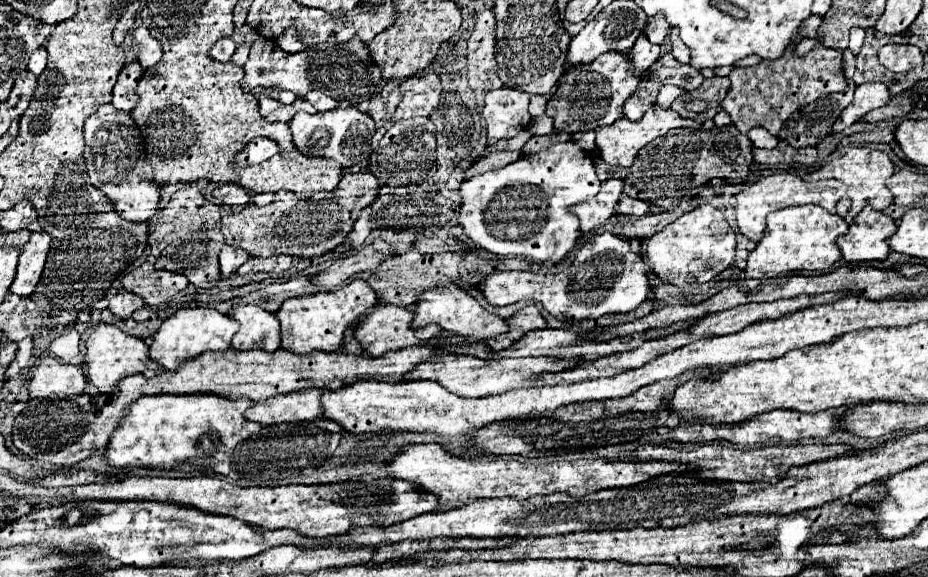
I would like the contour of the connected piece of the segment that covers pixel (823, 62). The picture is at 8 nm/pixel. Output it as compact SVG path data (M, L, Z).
M818 44L804 56L790 56L788 46L784 58L778 58L776 62L762 60L752 68L734 68L728 78L732 88L722 102L722 108L730 114L732 124L740 130L740 134L748 134L754 126L762 126L772 136L778 136L782 124L794 110L816 102L822 94L840 92L846 86L842 72L842 52L824 48L824 44Z

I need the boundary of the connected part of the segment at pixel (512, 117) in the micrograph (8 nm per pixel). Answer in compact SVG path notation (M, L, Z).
M498 88L484 98L484 118L488 124L488 144L500 138L514 138L520 130L528 128L532 116L528 114L530 94L514 88Z

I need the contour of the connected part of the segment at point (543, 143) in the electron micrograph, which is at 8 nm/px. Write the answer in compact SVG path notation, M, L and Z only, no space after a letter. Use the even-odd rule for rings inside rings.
M532 136L528 142L526 142L526 146L522 148L522 154L536 154L538 150L544 150L544 148L548 148L552 144L552 136Z

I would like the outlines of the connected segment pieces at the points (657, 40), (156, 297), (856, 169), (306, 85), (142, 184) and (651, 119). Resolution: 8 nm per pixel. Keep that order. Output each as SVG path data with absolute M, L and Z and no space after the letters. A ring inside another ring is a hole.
M656 16L648 18L644 32L642 32L652 44L664 44L666 36L670 34L670 24L666 20L656 20Z
M142 266L132 270L122 278L122 286L128 292L140 294L146 304L156 306L166 300L170 300L176 292L184 290L188 286L188 278L184 274L176 272L166 272L166 270L144 270Z
M854 146L850 148L842 158L836 158L828 164L824 164L820 170L810 172L804 176L804 180L820 180L820 178L836 178L842 180L848 186L846 196L838 202L836 214L842 216L848 224L854 220L854 216L864 208L872 206L874 210L884 210L892 204L892 192L886 188L886 180L894 174L894 164L890 162L886 152L864 148L864 146Z
M260 36L252 42L250 58L244 64L244 80L242 88L252 92L252 60L262 60L258 64L258 84L276 90L290 90L298 96L308 94L310 90L322 90L330 98L346 100L350 104L360 104L364 100L372 100L378 94L380 86L386 84L382 78L382 68L372 60L370 50L358 38L352 38L344 44L318 44L306 48L296 54L288 54L276 46L276 40Z
M104 104L86 120L84 138L84 158L90 182L112 200L122 218L128 218L130 222L150 220L160 204L160 186L154 182L152 166L146 162L144 138L130 112L118 112L112 104Z
M652 106L638 122L632 122L628 118L620 118L616 120L614 124L610 126L602 126L602 128L596 128L596 146L600 150L600 158L606 162L606 164L612 164L612 166L632 166L634 158L636 158L636 152L646 146L648 142L652 142L654 138L658 136L664 136L668 134L670 130L674 128L698 128L700 124L690 120L690 118L680 118L678 112L674 112L672 108L668 110L662 110L660 106Z

